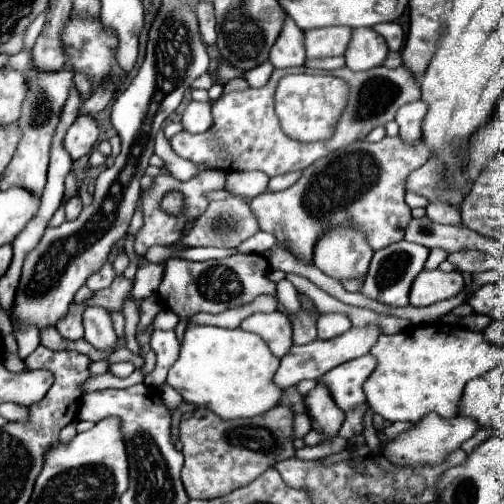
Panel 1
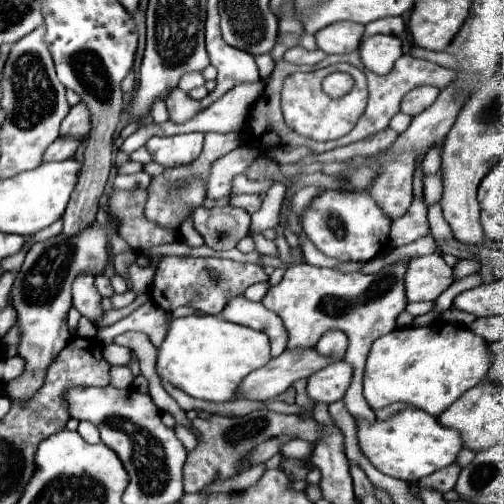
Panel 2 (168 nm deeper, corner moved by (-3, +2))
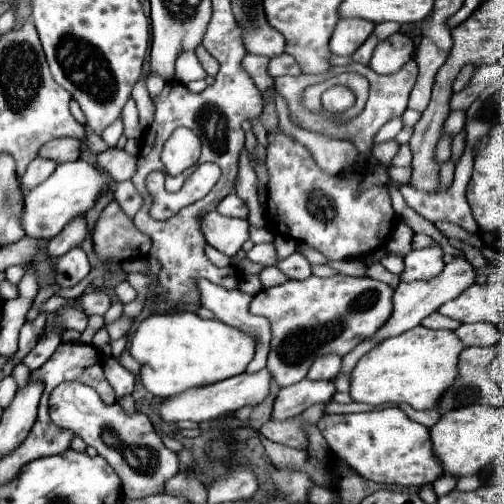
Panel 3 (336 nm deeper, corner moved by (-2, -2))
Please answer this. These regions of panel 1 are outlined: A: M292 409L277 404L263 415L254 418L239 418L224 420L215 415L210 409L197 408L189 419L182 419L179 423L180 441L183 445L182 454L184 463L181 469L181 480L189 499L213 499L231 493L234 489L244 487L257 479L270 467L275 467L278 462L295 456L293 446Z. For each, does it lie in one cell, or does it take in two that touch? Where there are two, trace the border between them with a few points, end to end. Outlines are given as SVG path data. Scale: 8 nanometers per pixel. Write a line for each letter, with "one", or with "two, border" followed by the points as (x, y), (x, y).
A: one

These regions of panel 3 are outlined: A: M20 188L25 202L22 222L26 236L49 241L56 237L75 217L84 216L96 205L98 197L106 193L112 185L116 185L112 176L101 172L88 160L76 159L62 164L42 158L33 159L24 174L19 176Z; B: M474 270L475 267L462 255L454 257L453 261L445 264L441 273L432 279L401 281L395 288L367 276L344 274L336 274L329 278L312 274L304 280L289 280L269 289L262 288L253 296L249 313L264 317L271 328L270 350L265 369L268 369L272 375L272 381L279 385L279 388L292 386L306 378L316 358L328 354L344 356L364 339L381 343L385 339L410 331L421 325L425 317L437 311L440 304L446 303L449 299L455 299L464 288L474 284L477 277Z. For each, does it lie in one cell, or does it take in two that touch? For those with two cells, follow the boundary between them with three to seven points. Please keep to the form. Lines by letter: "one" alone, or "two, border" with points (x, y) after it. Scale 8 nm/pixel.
A: two, border (57, 164), (44, 180), (23, 192)
B: two, border (395, 288), (391, 296), (389, 316), (374, 334), (366, 338)

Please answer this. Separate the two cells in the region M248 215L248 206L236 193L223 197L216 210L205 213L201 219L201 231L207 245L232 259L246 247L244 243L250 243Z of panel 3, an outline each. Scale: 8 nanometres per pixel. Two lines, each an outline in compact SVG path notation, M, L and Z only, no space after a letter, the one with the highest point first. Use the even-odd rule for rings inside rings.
M233 192L228 194L227 197L223 197L215 211L218 211L220 215L239 219L247 219L249 215L248 206Z
M218 211L205 213L201 219L201 231L207 245L221 251L227 257L236 255L249 240L249 221L220 215Z

